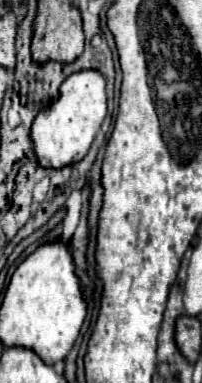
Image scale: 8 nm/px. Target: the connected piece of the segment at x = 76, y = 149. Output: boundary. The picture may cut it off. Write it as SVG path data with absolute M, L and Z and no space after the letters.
M77 71L65 79L59 89L57 103L51 103L49 109L39 111L31 125L31 143L39 167L45 169L63 169L79 163L95 135L101 129L101 123L107 115L107 95L105 95L105 77L99 71Z

